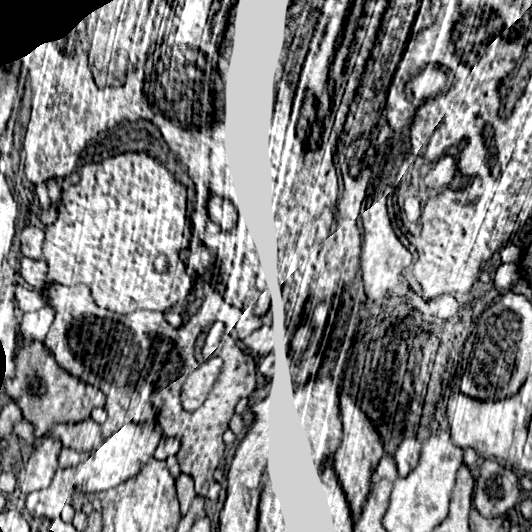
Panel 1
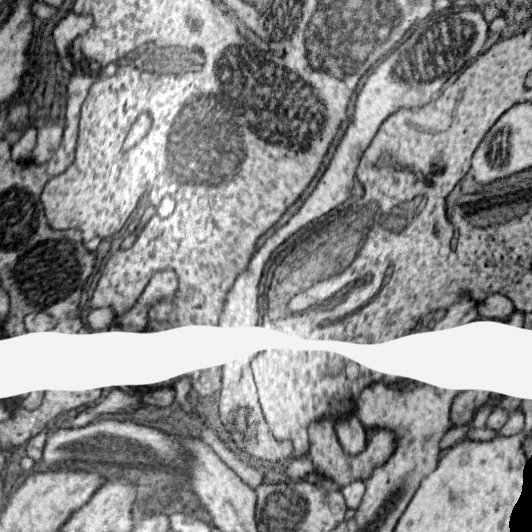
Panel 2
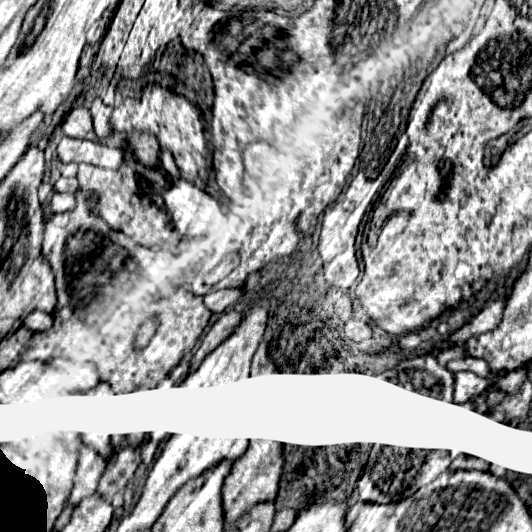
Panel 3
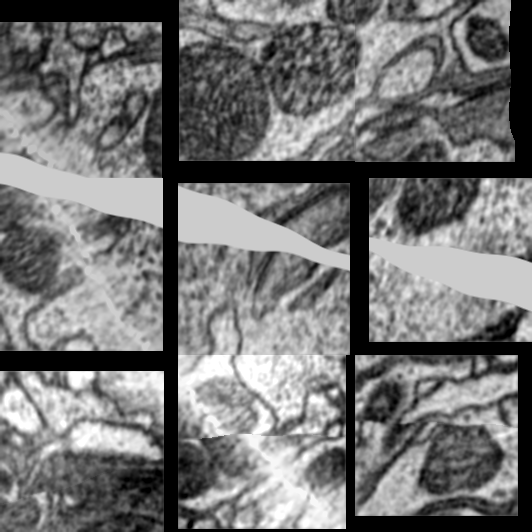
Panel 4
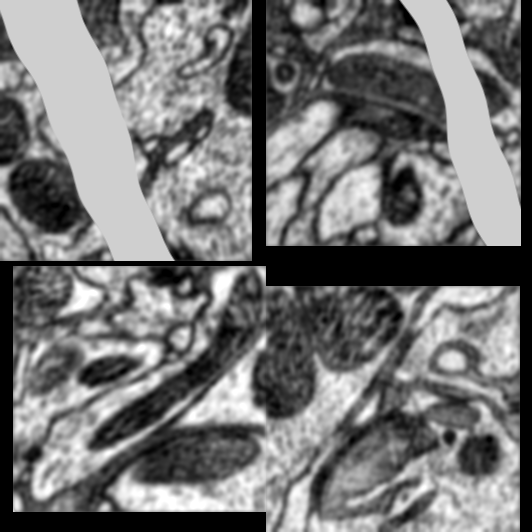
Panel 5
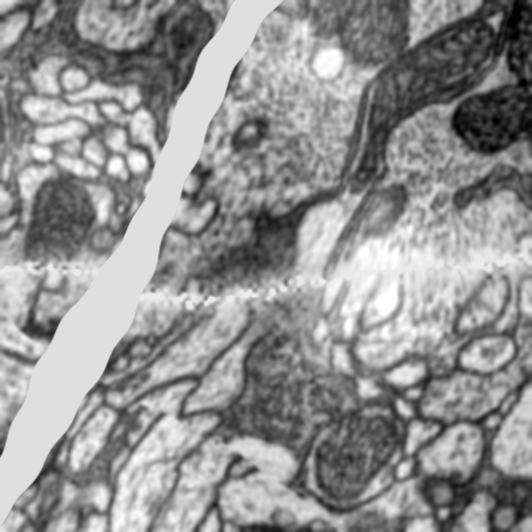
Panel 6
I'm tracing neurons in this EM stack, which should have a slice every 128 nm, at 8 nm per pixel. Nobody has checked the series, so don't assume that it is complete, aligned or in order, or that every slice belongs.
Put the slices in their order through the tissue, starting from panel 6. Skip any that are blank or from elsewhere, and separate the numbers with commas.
6, 3, 1, 2, 5, 4

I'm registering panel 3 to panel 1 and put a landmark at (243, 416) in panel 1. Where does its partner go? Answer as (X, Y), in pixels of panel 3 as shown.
(180, 376)

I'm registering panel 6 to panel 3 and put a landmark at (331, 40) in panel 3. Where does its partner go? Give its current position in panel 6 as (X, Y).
(341, 38)

